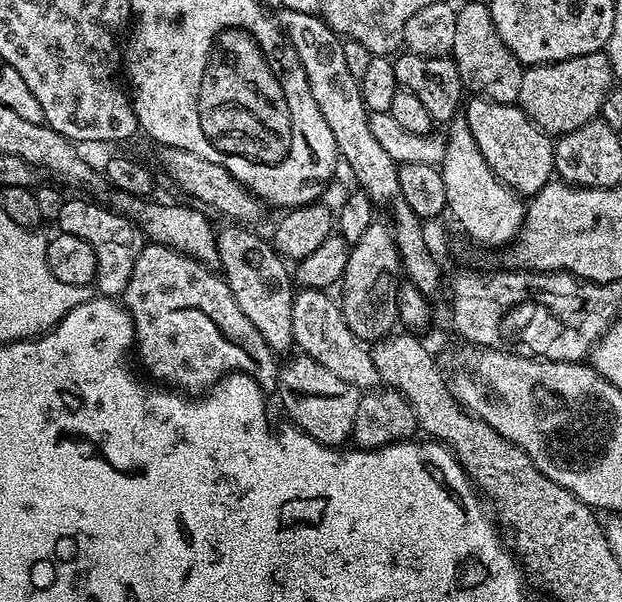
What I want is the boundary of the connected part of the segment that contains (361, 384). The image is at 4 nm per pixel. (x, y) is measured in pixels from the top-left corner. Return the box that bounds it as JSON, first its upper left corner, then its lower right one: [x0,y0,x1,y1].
[291,288,381,390]

